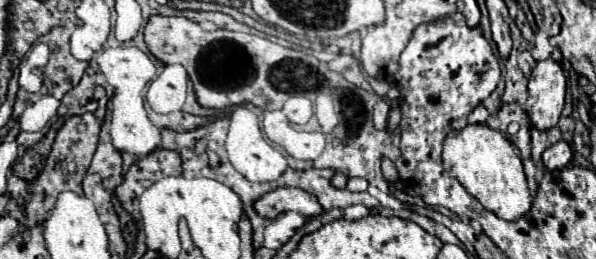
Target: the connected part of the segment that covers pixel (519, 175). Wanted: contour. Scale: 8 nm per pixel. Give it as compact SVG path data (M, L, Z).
M485 124L465 126L459 132L451 132L443 144L445 170L455 176L465 190L483 202L521 202L521 216L531 210L533 194L527 186L523 164L515 146L497 130Z

